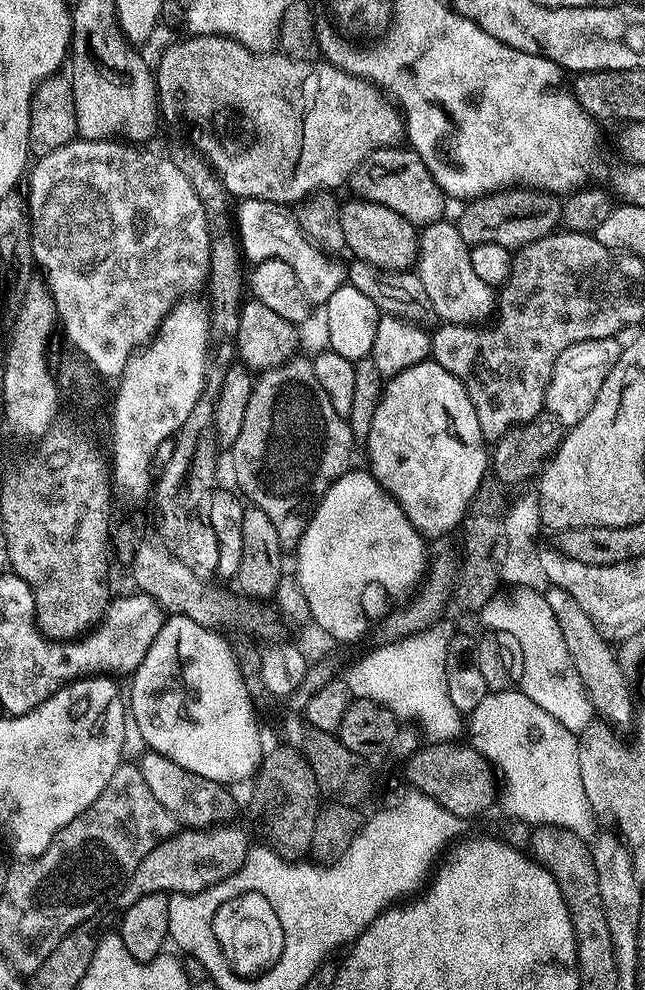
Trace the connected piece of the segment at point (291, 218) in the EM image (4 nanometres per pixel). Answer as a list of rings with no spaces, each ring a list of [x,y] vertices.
[[[241,199],[237,204],[240,205],[234,208],[234,228],[245,261],[252,264],[260,264],[264,260],[287,262],[294,269],[294,274],[298,274],[298,282],[302,282],[302,290],[306,290],[306,298],[313,306],[324,306],[331,294],[346,283],[345,265],[331,264],[328,261],[331,259],[325,253],[305,240],[300,223],[287,207],[265,200]]]

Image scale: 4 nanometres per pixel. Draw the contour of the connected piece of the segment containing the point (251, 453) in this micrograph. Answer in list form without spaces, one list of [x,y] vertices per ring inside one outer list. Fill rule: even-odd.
[[[296,354],[255,377],[250,402],[246,402],[246,418],[242,418],[242,431],[230,446],[232,472],[243,499],[251,507],[260,508],[274,524],[284,550],[295,549],[308,525],[310,509],[328,493],[334,481],[353,467],[352,444],[352,427],[334,410],[330,398],[326,398],[326,390],[322,390],[307,355]]]

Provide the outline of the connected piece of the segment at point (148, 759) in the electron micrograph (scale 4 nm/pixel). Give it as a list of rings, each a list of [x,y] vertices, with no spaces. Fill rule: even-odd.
[[[144,750],[138,759],[138,767],[150,794],[154,794],[158,803],[170,810],[177,825],[185,829],[211,828],[233,819],[232,811],[236,808],[236,800],[228,793],[231,791],[225,785],[210,778],[202,778],[202,774],[194,774],[178,766],[178,762],[151,750]]]

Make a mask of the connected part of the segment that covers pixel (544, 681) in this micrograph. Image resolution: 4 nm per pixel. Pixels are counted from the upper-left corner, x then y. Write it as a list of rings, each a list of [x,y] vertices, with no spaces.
[[[529,590],[516,593],[518,594],[515,600],[494,598],[486,602],[486,606],[479,609],[478,616],[484,619],[485,629],[510,634],[518,642],[518,646],[522,646],[522,678],[518,685],[519,691],[524,692],[526,698],[534,702],[534,706],[540,706],[566,730],[577,734],[585,732],[594,722],[593,708],[574,670],[557,619],[541,593]]]

